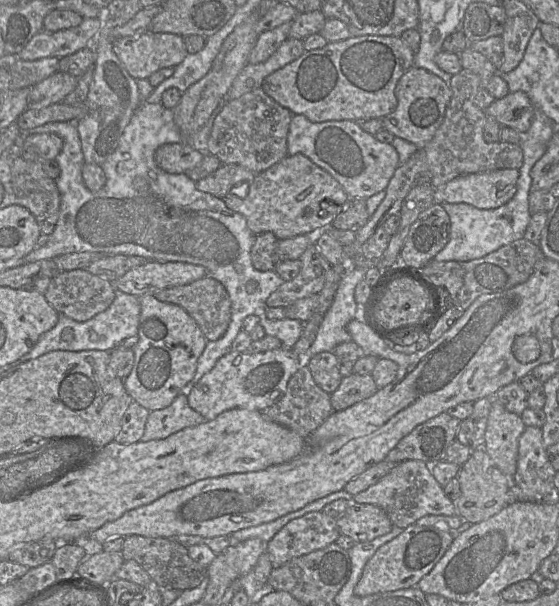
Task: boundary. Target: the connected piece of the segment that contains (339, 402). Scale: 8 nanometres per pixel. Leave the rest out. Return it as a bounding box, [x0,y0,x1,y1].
[330,373,377,412]

